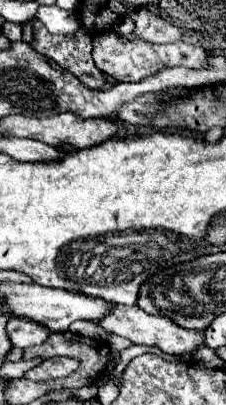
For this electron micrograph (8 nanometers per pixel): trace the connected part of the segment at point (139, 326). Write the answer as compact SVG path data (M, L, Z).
M121 306L119 312L115 312L115 316L107 316L107 320L103 320L103 324L99 324L101 328L105 328L107 332L115 332L119 336L129 338L133 344L145 344L145 346L157 346L163 352L169 354L189 354L195 352L199 346L205 346L205 332L203 330L187 330L181 328L179 324L171 322L165 316L153 316L143 312L139 306Z

